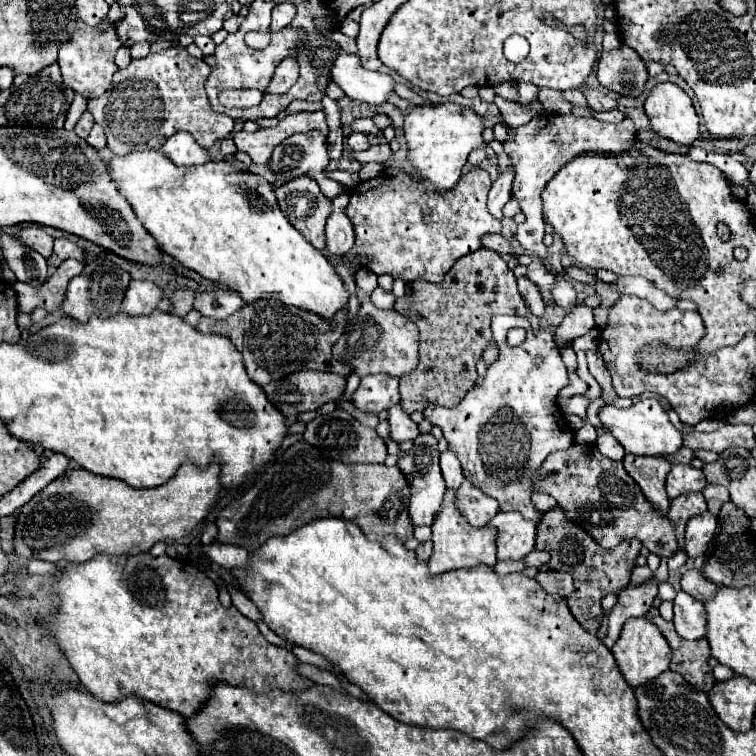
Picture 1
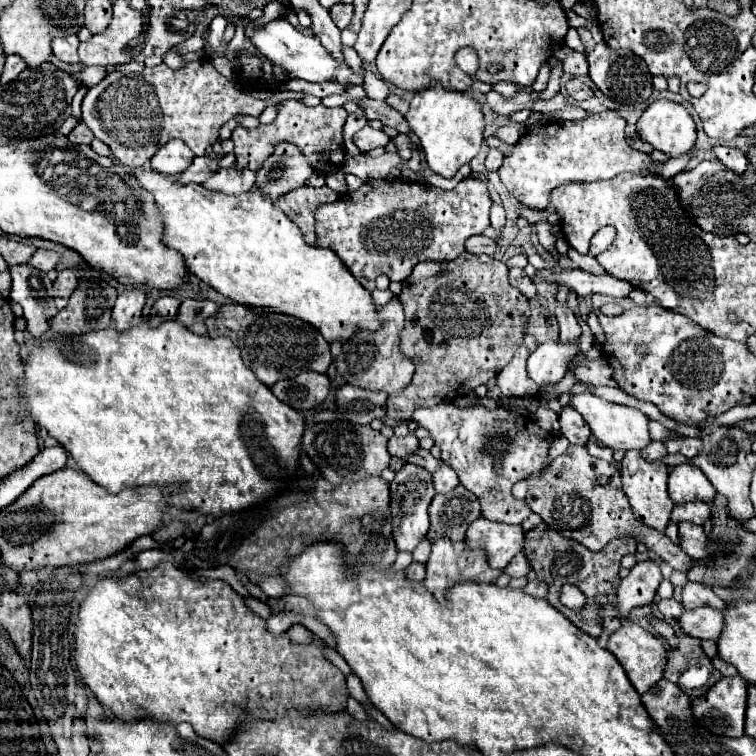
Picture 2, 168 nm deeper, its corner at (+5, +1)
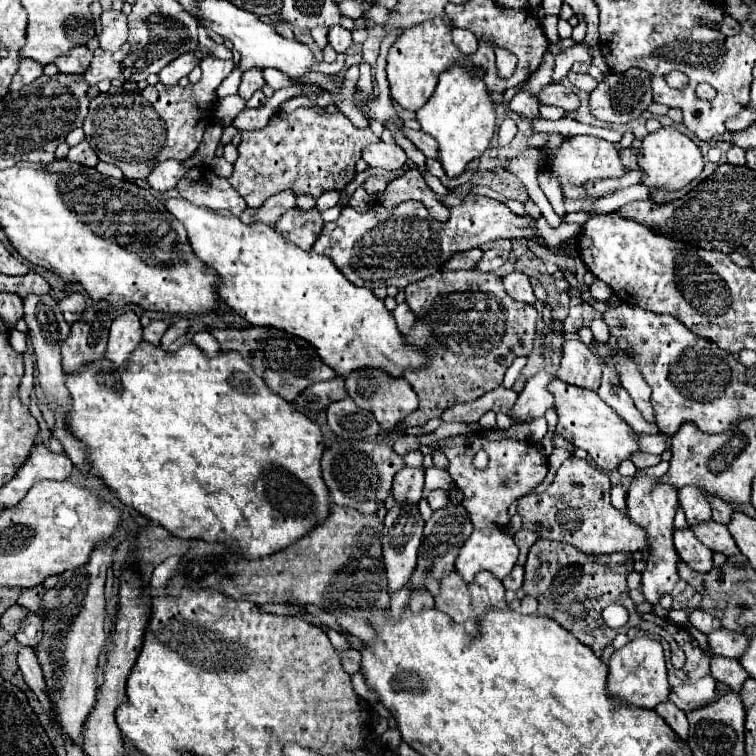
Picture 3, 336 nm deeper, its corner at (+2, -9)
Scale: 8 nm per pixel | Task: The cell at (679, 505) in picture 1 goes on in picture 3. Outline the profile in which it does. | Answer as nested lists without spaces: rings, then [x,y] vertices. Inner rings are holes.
[[[709,520],[709,522],[703,522],[703,524],[691,526],[691,530],[713,552],[723,552],[725,556],[733,556],[733,554],[739,552],[739,548],[733,542],[727,526],[723,526],[723,524],[717,524],[717,522]]]

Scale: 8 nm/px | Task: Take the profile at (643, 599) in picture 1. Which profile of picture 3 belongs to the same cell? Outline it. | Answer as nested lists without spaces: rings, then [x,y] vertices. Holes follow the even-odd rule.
[[[637,472],[633,476],[629,484],[629,492],[627,492],[627,514],[635,524],[645,528],[651,540],[647,568],[641,574],[641,592],[645,596],[645,602],[649,604],[659,604],[661,596],[669,594],[675,582],[679,580],[677,566],[675,566],[679,562],[679,554],[675,552],[675,546],[673,546],[673,518],[675,518],[677,508],[679,508],[677,490],[673,486],[661,484],[659,478],[647,476],[643,472]]]

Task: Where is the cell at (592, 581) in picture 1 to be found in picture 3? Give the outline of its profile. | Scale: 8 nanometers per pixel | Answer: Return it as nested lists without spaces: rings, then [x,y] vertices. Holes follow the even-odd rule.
[[[537,540],[527,556],[525,564],[525,582],[523,590],[539,600],[539,614],[549,616],[555,622],[559,622],[565,630],[569,630],[577,640],[581,640],[585,646],[589,646],[593,652],[601,652],[607,648],[613,638],[619,632],[625,632],[631,626],[643,628],[647,632],[659,632],[659,628],[651,622],[645,622],[641,614],[637,612],[633,600],[629,598],[629,588],[627,588],[627,574],[633,572],[633,556],[631,552],[613,552],[613,554],[601,554],[601,556],[589,556],[579,552],[577,548],[563,544],[563,542],[553,542],[553,540]],[[571,600],[585,600],[587,616],[583,620],[571,618],[567,612],[561,612],[557,606],[569,604]],[[609,604],[621,604],[629,612],[629,622],[615,630],[609,628],[603,618],[601,610]]]

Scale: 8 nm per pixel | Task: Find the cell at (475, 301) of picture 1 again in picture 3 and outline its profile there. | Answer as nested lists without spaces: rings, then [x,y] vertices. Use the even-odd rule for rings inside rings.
[[[443,268],[437,274],[413,282],[405,288],[407,304],[415,314],[413,330],[405,338],[409,346],[421,350],[427,356],[427,364],[419,370],[403,372],[403,378],[411,384],[419,398],[419,408],[401,422],[403,426],[425,426],[427,420],[441,416],[447,408],[455,404],[475,402],[489,390],[501,386],[503,376],[515,358],[531,354],[537,326],[537,310],[531,304],[521,304],[509,298],[501,280],[503,278],[493,272]]]

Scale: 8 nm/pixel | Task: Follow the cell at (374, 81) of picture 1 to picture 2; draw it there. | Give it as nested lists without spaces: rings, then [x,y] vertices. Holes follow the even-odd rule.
[[[226,12],[224,16],[228,16],[228,22],[230,24],[238,24],[240,20],[244,22],[244,28],[246,28],[246,38],[252,42],[252,46],[258,48],[258,52],[262,52],[262,56],[266,56],[274,66],[280,66],[284,68],[290,78],[300,78],[300,80],[306,80],[306,82],[326,82],[326,80],[338,80],[344,88],[350,88],[350,86],[360,86],[364,82],[364,76],[358,76],[352,72],[352,68],[348,64],[338,64],[328,52],[326,48],[322,46],[322,42],[316,38],[316,36],[306,36],[302,34],[300,30],[296,30],[286,18],[278,18],[278,20],[272,20],[264,26],[254,26],[248,18],[240,16],[240,14],[232,14],[232,12]]]

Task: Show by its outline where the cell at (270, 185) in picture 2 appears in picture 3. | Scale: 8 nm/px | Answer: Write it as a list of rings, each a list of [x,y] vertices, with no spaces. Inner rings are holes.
[[[283,190],[281,194],[273,194],[271,198],[267,198],[263,202],[263,206],[259,206],[257,210],[247,208],[239,218],[245,224],[253,224],[253,222],[263,222],[269,226],[275,226],[275,222],[291,208],[295,208],[295,194],[291,190]]]

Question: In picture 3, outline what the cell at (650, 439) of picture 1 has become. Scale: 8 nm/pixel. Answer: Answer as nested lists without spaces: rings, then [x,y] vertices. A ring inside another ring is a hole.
[[[553,380],[549,384],[549,392],[553,392],[555,396],[555,408],[557,408],[557,416],[559,416],[559,422],[557,422],[557,432],[571,440],[577,448],[583,448],[591,454],[593,462],[603,468],[605,472],[611,472],[611,470],[617,470],[617,466],[625,460],[625,458],[631,458],[631,454],[639,452],[639,434],[619,416],[615,414],[615,410],[611,406],[607,406],[605,400],[601,400],[601,396],[593,390],[585,390],[585,388],[579,388],[579,386],[571,386],[571,384],[565,384],[561,380]]]

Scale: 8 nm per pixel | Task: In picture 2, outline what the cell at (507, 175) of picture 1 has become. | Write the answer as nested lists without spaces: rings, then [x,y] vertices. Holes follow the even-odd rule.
[[[494,204],[492,214],[490,214],[490,220],[492,220],[492,228],[494,228],[496,232],[500,232],[500,230],[502,230],[502,226],[504,226],[504,222],[506,222],[504,208],[502,208],[502,206],[498,206],[498,204]]]

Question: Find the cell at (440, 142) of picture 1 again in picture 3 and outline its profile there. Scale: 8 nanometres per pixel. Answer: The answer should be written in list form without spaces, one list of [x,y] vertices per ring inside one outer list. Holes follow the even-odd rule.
[[[453,66],[439,76],[439,84],[427,104],[417,110],[417,122],[421,130],[431,134],[439,144],[439,162],[449,178],[457,178],[465,172],[467,164],[487,150],[493,132],[495,132],[495,110],[493,100],[483,84],[477,78],[477,72],[465,72],[461,66]]]

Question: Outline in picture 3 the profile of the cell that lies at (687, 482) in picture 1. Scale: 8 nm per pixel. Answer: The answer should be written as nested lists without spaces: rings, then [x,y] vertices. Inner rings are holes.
[[[685,486],[679,490],[679,506],[687,516],[687,524],[701,524],[711,520],[711,506],[699,486]]]

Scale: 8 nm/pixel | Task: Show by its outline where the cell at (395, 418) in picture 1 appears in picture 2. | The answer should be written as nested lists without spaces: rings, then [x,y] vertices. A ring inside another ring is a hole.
[[[408,434],[408,436],[404,436],[404,438],[396,438],[396,436],[392,436],[390,440],[388,440],[388,452],[390,452],[390,456],[394,456],[394,458],[400,458],[400,460],[406,460],[412,452],[416,452],[418,450],[418,438],[414,436],[414,434]]]

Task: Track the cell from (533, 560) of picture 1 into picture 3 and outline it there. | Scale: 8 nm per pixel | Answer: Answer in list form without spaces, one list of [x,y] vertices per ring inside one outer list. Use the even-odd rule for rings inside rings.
[[[515,566],[515,568],[511,570],[511,574],[503,580],[503,586],[505,586],[507,590],[519,590],[521,584],[523,584],[523,568],[521,568],[521,566]]]

